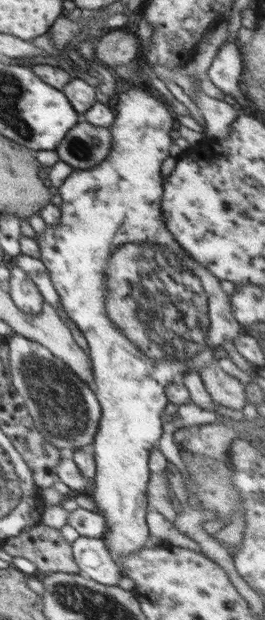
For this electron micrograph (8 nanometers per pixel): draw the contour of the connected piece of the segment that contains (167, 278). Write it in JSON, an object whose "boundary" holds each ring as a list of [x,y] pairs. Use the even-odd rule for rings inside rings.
{"boundary":[[[145,84],[128,86],[128,92],[125,89],[120,90],[120,100],[117,103],[117,110],[114,122],[110,127],[112,133],[112,152],[108,154],[108,158],[104,162],[100,162],[98,166],[86,170],[86,172],[76,172],[73,170],[65,179],[64,183],[59,187],[58,194],[62,197],[63,203],[60,207],[61,222],[56,226],[47,226],[44,234],[37,234],[35,238],[40,247],[40,260],[48,270],[50,281],[59,295],[62,306],[67,313],[67,316],[72,320],[77,328],[82,331],[89,346],[89,355],[91,365],[93,366],[94,381],[96,383],[95,396],[102,410],[101,419],[98,425],[98,430],[93,438],[92,453],[95,458],[96,474],[94,485],[91,489],[91,498],[97,504],[97,511],[105,520],[106,530],[104,538],[106,548],[111,551],[115,563],[119,566],[119,570],[123,570],[120,558],[136,552],[142,547],[149,544],[149,528],[146,520],[148,511],[147,502],[147,484],[149,483],[149,454],[154,448],[160,444],[160,436],[162,436],[162,423],[166,419],[165,413],[169,404],[166,399],[165,390],[172,382],[180,380],[188,371],[198,371],[207,364],[219,364],[215,358],[213,350],[216,347],[222,347],[222,344],[228,341],[233,341],[241,334],[246,334],[247,327],[240,325],[233,315],[232,304],[230,303],[230,295],[226,294],[221,287],[221,281],[216,279],[202,265],[196,264],[194,259],[188,256],[188,253],[177,243],[174,235],[166,230],[166,226],[160,220],[158,214],[158,206],[162,200],[162,174],[160,174],[160,166],[164,162],[164,158],[170,156],[170,145],[174,140],[170,137],[170,131],[177,127],[176,117],[172,117],[172,106],[165,101],[160,101],[154,97],[153,91]]]}

